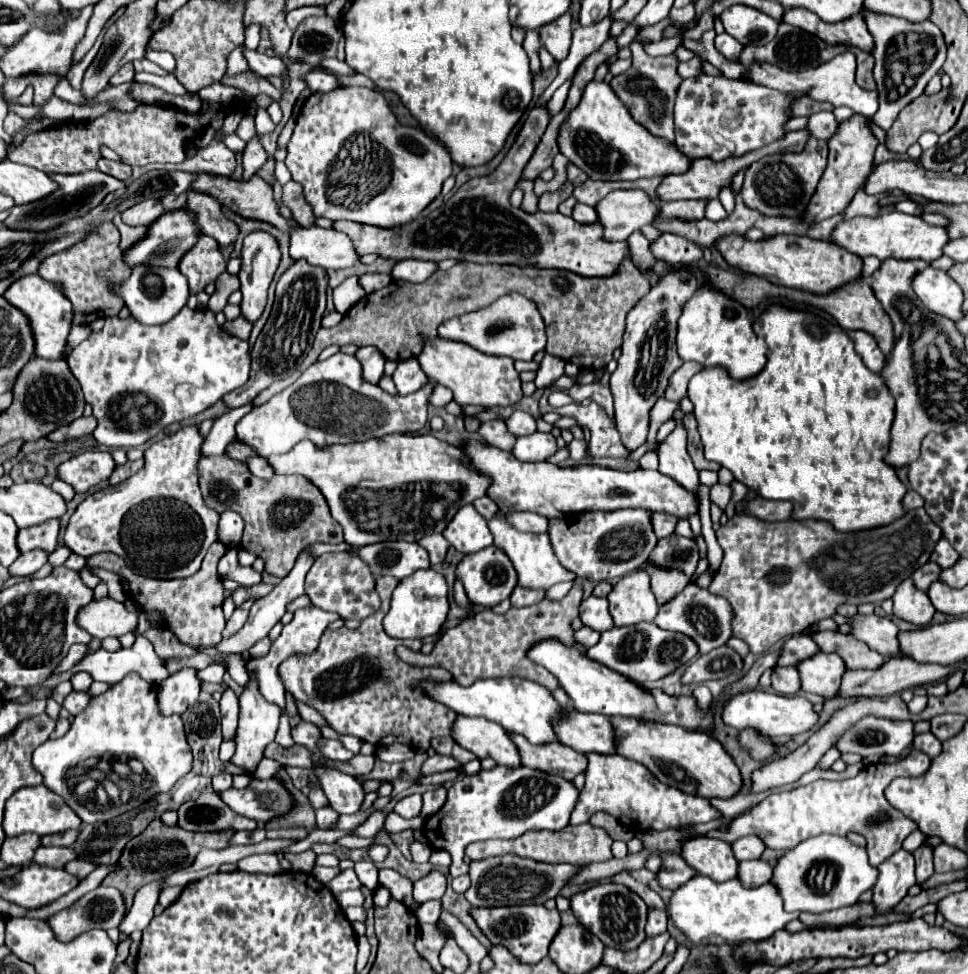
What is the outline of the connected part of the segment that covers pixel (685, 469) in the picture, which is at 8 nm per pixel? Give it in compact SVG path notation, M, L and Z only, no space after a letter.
M675 410L675 430L659 444L659 472L671 476L675 482L697 494L697 470L687 452L687 430L683 424L683 412Z

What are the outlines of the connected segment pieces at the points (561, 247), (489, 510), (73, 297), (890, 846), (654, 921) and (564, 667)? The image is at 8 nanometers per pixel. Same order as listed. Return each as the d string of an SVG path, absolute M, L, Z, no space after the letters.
M533 108L527 114L515 142L505 152L501 164L489 176L471 178L459 186L459 190L449 200L445 200L441 208L429 212L427 216L419 216L413 222L395 228L373 228L369 224L349 220L337 220L333 228L345 232L361 256L373 252L381 258L417 258L433 262L455 258L477 264L493 262L525 268L559 268L581 276L609 276L629 254L627 242L607 244L601 240L599 224L579 224L571 216L563 216L559 212L525 212L521 208L513 208L509 202L509 196L519 180L517 176L521 176L525 164L529 162L549 120L551 116L545 108Z
M483 496L483 498L477 498L475 502L473 502L473 506L477 508L477 512L481 514L481 516L485 516L487 520L491 520L497 512L499 512L499 508L497 508L497 504L489 498L489 496Z
M113 222L103 224L101 232L95 232L93 236L87 238L81 248L73 248L73 252L59 252L57 256L49 256L49 260L41 262L39 276L45 280L55 280L61 282L65 288L65 294L73 302L73 324L91 324L97 318L107 318L107 316L117 316L123 300L121 296L109 294L111 286L117 286L121 280L129 277L131 269L121 258L121 248L119 248L121 234Z
M911 752L905 760L897 764L869 764L855 778L849 780L839 780L839 782L815 780L797 790L767 796L749 812L737 816L731 822L729 832L711 830L707 832L707 836L715 834L715 838L733 842L745 834L755 834L769 848L787 852L797 844L801 844L803 840L815 838L819 834L847 836L849 832L857 832L867 840L869 864L879 866L883 860L887 860L893 852L901 848L903 840L913 830L917 830L917 824L911 818L907 818L903 812L899 812L885 800L885 788L891 784L891 780L899 776L919 778L929 770L929 766L931 766L929 756L925 756L923 752Z
M651 910L649 920L647 920L647 936L657 936L667 930L667 916L665 910Z
M543 640L541 644L535 644L529 650L529 658L533 658L533 662L545 666L553 676L557 676L561 688L567 692L567 696L573 702L573 708L577 712L585 712L585 714L603 714L603 716L627 716L627 718L637 718L637 720L649 720L649 722L661 722L661 724L675 724L687 730L697 730L697 732L705 732L705 734L713 734L715 730L715 708L723 710L725 704L735 698L737 694L743 692L751 692L757 688L759 684L759 676L769 668L767 664L775 664L779 656L779 648L773 652L767 652L763 656L759 656L755 660L755 664L749 668L749 672L745 672L737 682L725 686L725 690L721 692L721 696L717 700L711 700L709 708L703 710L699 708L695 696L687 694L687 696L669 696L659 688L653 690L645 690L641 686L637 686L635 682L631 682L629 678L621 676L619 672L589 660L585 654L565 648L561 642L557 640Z

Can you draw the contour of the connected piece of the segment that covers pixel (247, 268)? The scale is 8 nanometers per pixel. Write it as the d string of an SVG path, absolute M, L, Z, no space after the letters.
M257 230L257 232L251 232L249 236L245 236L243 252L241 252L241 270L239 270L241 294L243 294L243 300L241 300L239 306L241 306L241 316L245 320L255 322L263 314L263 308L265 308L265 302L267 302L267 290L269 290L269 284L275 276L279 260L281 260L279 242L271 234Z

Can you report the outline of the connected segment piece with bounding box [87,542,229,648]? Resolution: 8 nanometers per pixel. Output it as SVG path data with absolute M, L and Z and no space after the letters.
M223 542L211 544L211 548L209 548L199 572L189 576L189 578L185 578L185 580L157 580L157 578L139 576L139 574L131 572L125 566L125 562L113 552L97 552L97 554L87 558L87 564L111 570L115 574L121 574L125 580L129 580L131 598L143 610L159 610L159 612L163 612L167 628L173 630L173 634L181 642L185 642L185 644L189 644L193 648L215 648L221 642L221 630L225 628L225 616L223 616L223 610L221 610L223 598L225 598L225 588L223 588L223 580L221 580L221 576L217 572L217 564L225 556L227 550L229 548Z

